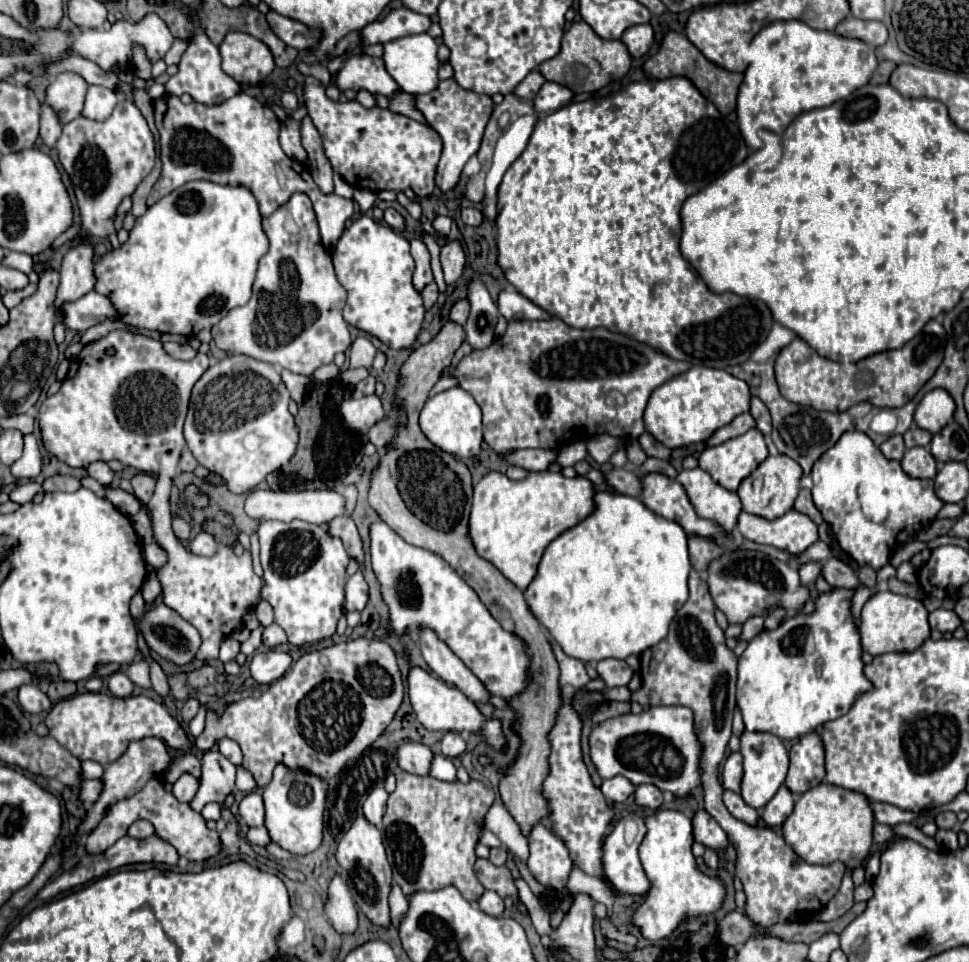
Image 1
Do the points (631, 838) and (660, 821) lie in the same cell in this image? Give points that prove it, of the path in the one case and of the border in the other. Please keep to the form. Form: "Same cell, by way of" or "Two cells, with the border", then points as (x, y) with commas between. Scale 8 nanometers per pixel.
Two cells, with the border (644, 820), (647, 827), (647, 835), (640, 845), (638, 853), (644, 871), (647, 873), (647, 878), (651, 881), (651, 890), (646, 894)

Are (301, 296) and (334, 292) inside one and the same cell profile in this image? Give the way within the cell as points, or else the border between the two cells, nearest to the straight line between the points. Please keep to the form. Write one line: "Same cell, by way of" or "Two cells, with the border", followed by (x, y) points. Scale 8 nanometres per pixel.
Same cell, by way of (318, 295)

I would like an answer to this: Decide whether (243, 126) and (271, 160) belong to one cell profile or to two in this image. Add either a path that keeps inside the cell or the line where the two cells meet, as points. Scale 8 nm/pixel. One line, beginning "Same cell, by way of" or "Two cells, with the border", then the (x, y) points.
Same cell, by way of (255, 143)

